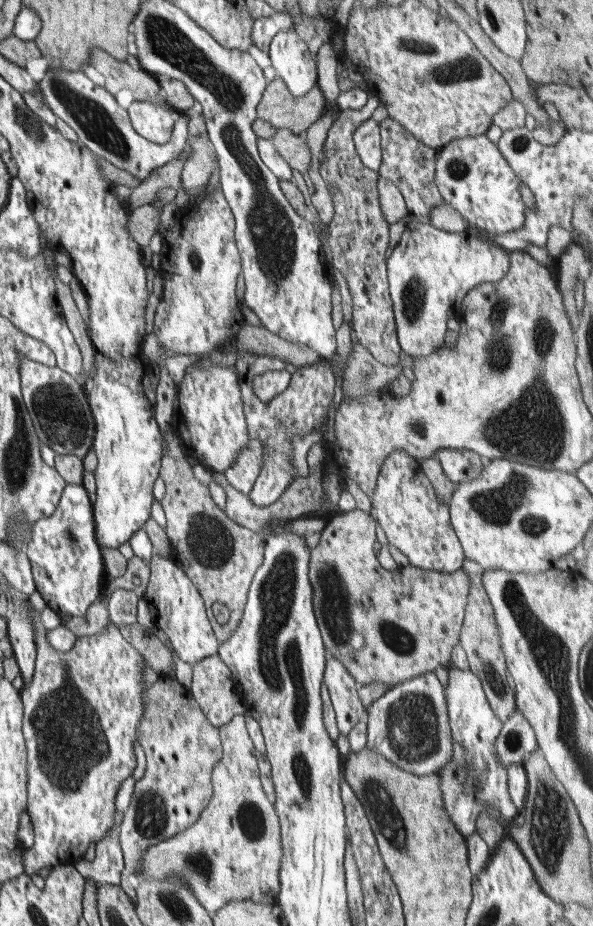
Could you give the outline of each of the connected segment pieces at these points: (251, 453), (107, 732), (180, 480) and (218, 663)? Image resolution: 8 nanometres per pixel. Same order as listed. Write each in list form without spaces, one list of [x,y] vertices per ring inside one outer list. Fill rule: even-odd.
[[[251,439],[238,455],[236,463],[223,474],[238,492],[248,495],[261,472],[264,460],[262,443],[258,439]]]
[[[28,600],[29,608],[34,613],[34,629],[36,629],[36,660],[34,674],[32,675],[32,682],[24,686],[20,693],[20,698],[24,706],[24,719],[22,719],[22,730],[24,730],[24,742],[26,742],[26,774],[28,774],[28,802],[27,814],[29,815],[33,832],[34,841],[32,847],[26,848],[22,854],[22,865],[24,866],[24,874],[32,877],[34,874],[38,875],[40,870],[52,871],[59,865],[73,865],[75,863],[82,863],[84,855],[94,842],[100,843],[113,829],[118,829],[121,826],[121,820],[117,816],[116,807],[116,792],[120,790],[122,782],[130,781],[130,772],[136,768],[136,755],[134,755],[134,744],[137,744],[136,732],[138,732],[138,724],[144,718],[144,694],[148,692],[149,686],[142,683],[144,677],[144,657],[137,649],[134,649],[128,641],[121,635],[119,627],[110,619],[108,625],[104,625],[104,631],[100,633],[77,637],[74,646],[69,650],[60,650],[52,647],[48,642],[48,630],[44,628],[41,622],[40,612],[34,608],[34,603]]]
[[[171,430],[164,433],[159,476],[164,480],[166,491],[159,502],[162,504],[167,520],[165,532],[172,546],[172,558],[170,559],[186,573],[186,576],[194,583],[197,591],[202,595],[210,624],[216,633],[218,644],[220,644],[232,635],[232,631],[236,629],[236,625],[242,619],[250,583],[252,583],[258,567],[264,560],[265,542],[259,533],[236,524],[228,517],[224,509],[216,504],[212,494],[210,494],[210,488],[194,477],[191,465],[188,463],[187,458],[184,457],[182,449],[183,444],[179,437]],[[214,604],[222,604],[222,606],[228,608],[230,616],[226,618],[226,622],[218,622],[218,618],[213,615],[212,608],[214,608]]]
[[[218,653],[192,664],[192,667],[193,677],[189,689],[190,694],[200,705],[202,712],[210,720],[212,726],[219,728],[219,726],[228,724],[228,721],[232,720],[233,716],[246,714],[246,703],[241,694],[235,690],[230,669],[226,666],[221,656],[218,656]]]

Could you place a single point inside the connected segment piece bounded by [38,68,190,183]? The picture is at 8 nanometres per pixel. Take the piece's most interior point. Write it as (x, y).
(101, 125)

